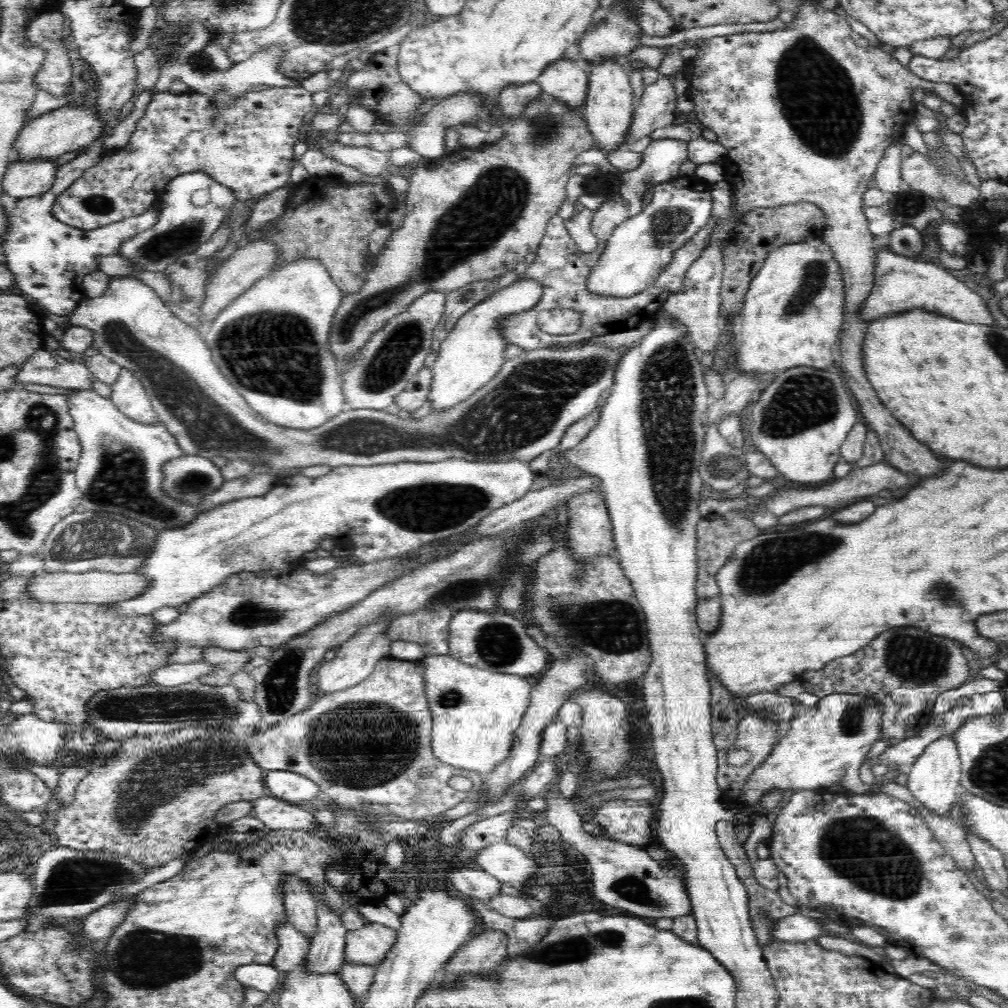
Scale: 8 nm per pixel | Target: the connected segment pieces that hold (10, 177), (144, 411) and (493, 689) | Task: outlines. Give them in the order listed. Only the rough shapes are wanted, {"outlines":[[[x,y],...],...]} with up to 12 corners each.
{"outlines":[[[14,158],[3,192],[16,200],[46,192],[56,159]],[[122,368],[110,388],[118,412],[140,424],[161,422],[142,383]],[[425,655],[434,756],[485,776],[509,755],[525,677]]]}

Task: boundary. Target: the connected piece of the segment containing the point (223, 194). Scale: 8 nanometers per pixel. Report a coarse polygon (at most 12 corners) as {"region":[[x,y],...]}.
{"region":[[205,172],[173,178],[158,222],[120,245],[137,270],[194,254],[238,199]]}

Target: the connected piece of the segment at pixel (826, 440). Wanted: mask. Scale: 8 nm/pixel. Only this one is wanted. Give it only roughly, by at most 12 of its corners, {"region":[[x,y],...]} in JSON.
{"region":[[835,369],[776,372],[750,434],[783,480],[826,484],[856,422]]}

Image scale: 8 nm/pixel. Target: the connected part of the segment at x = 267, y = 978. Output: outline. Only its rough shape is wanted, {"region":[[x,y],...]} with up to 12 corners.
{"region":[[245,964],[232,975],[266,994],[278,991],[283,977],[271,964]]}

